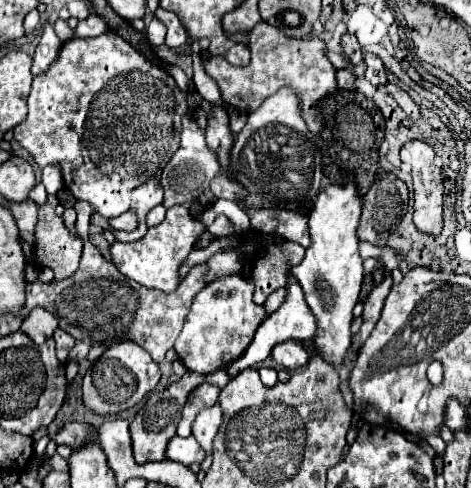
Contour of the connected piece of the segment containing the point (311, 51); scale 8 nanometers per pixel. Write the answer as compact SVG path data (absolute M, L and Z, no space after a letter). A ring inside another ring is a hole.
M259 22L249 32L249 48L251 48L251 62L245 68L231 66L225 58L209 58L205 62L205 70L211 78L217 80L221 88L221 98L229 106L241 110L241 112L253 112L257 110L265 98L279 92L281 88L293 88L301 106L301 116L305 118L307 128L313 134L321 132L321 114L317 112L317 102L325 98L327 94L333 94L337 90L335 80L335 68L323 54L325 42L317 36L307 38L285 38L277 28L269 26L267 22Z

